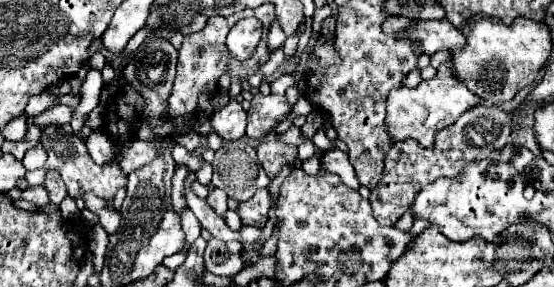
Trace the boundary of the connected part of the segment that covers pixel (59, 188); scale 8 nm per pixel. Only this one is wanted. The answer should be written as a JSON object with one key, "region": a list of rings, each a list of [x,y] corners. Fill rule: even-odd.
{"region":[[[48,170],[48,172],[46,172],[44,188],[48,190],[48,196],[50,196],[50,200],[52,200],[54,204],[60,204],[60,202],[68,196],[66,186],[64,186],[64,182],[62,182],[62,178],[60,178],[60,174],[58,174],[56,170]]]}

